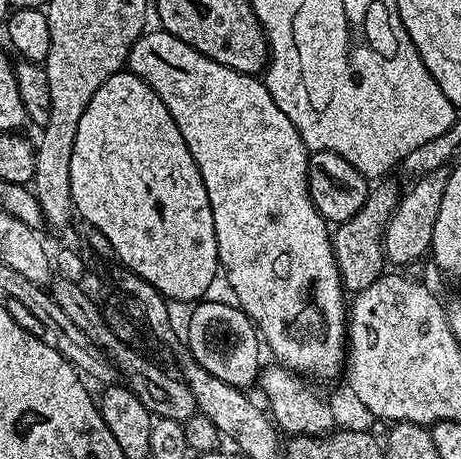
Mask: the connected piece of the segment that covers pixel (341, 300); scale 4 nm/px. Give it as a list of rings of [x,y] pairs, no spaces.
[[[165,30],[158,32],[143,31],[142,35],[132,46],[130,59],[128,61],[129,71],[141,78],[151,90],[164,102],[164,106],[172,114],[192,158],[202,175],[202,181],[208,194],[208,202],[212,206],[212,222],[216,230],[216,242],[218,243],[218,263],[221,271],[226,272],[226,280],[230,283],[230,288],[234,291],[233,299],[239,308],[245,312],[247,318],[251,320],[257,329],[261,343],[275,356],[277,363],[284,368],[290,368],[293,372],[299,373],[307,378],[318,380],[334,380],[343,371],[346,363],[346,353],[348,345],[346,343],[346,326],[348,323],[348,296],[342,287],[342,279],[336,266],[334,257],[334,241],[328,221],[316,210],[316,206],[310,197],[308,190],[308,162],[310,157],[306,144],[300,138],[296,126],[288,122],[284,110],[276,106],[272,94],[266,88],[265,83],[257,75],[249,72],[237,72],[228,66],[220,66],[212,58],[200,54],[192,46],[188,46],[180,38]]]

